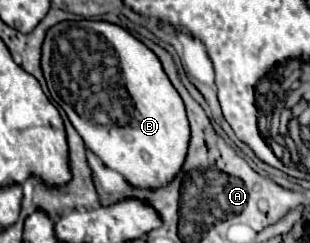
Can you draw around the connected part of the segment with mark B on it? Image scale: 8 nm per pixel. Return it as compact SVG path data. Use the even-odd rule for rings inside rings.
M103 20L61 22L45 36L41 68L51 98L61 104L85 146L99 156L107 168L117 170L131 186L143 190L157 190L175 180L187 158L191 138L189 120L181 96L161 70L161 62L157 62L157 56L143 42L121 26Z

